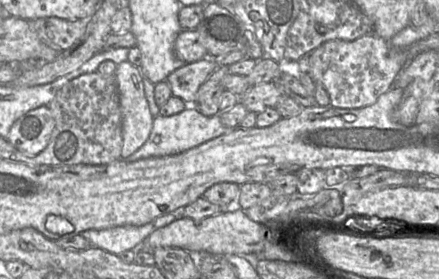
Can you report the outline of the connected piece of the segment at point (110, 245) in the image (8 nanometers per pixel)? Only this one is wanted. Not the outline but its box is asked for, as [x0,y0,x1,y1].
[80,213,178,255]

